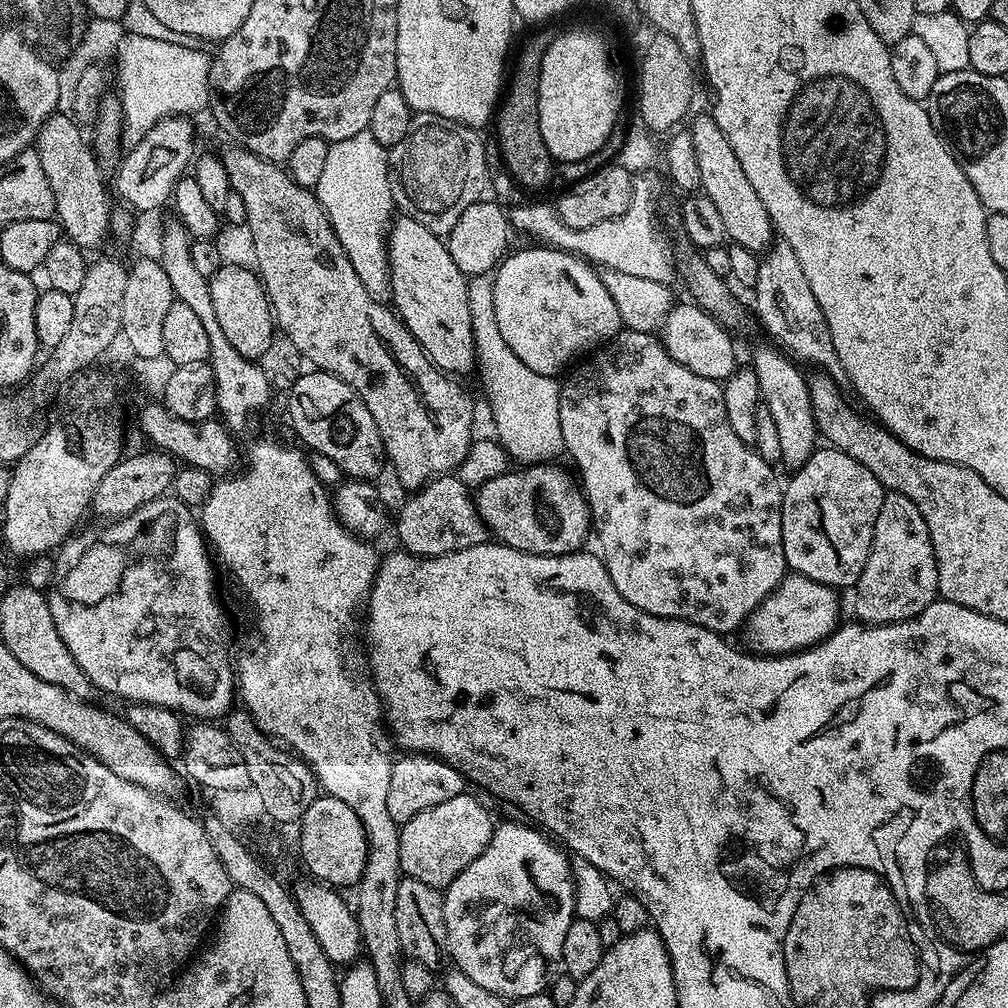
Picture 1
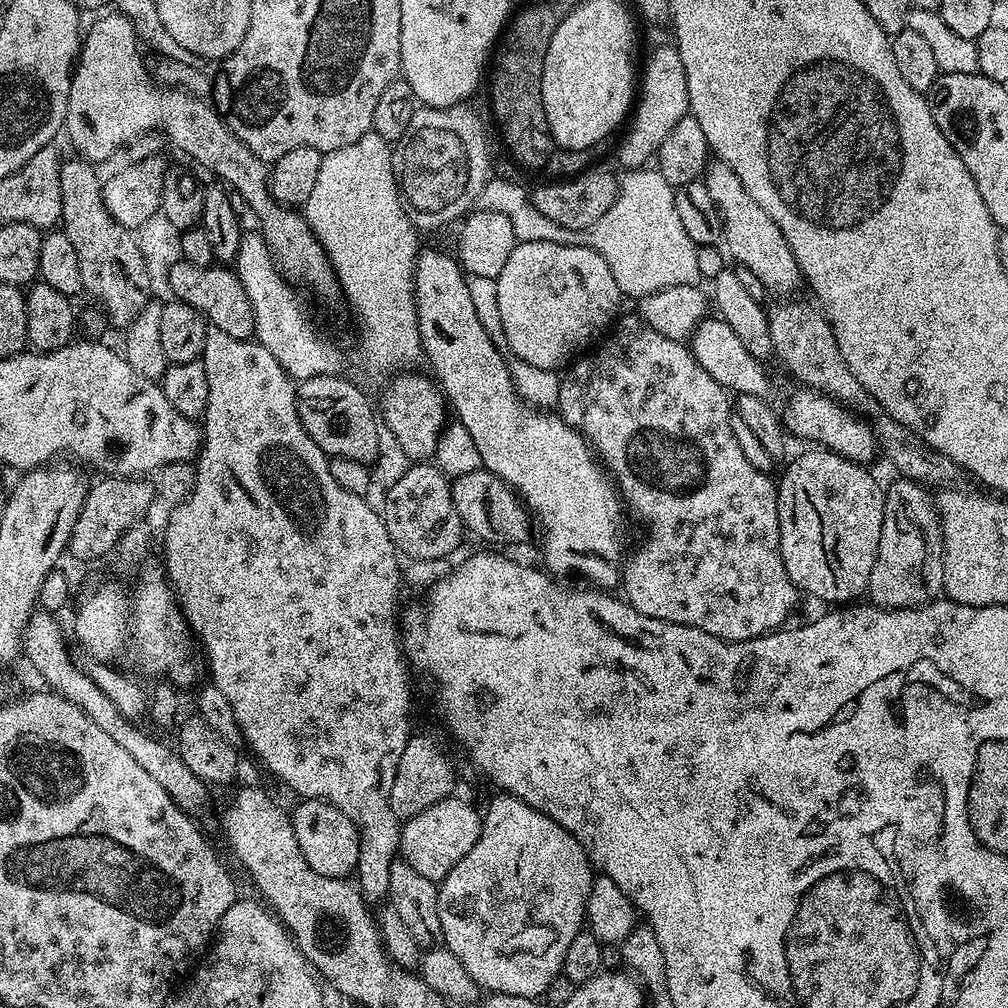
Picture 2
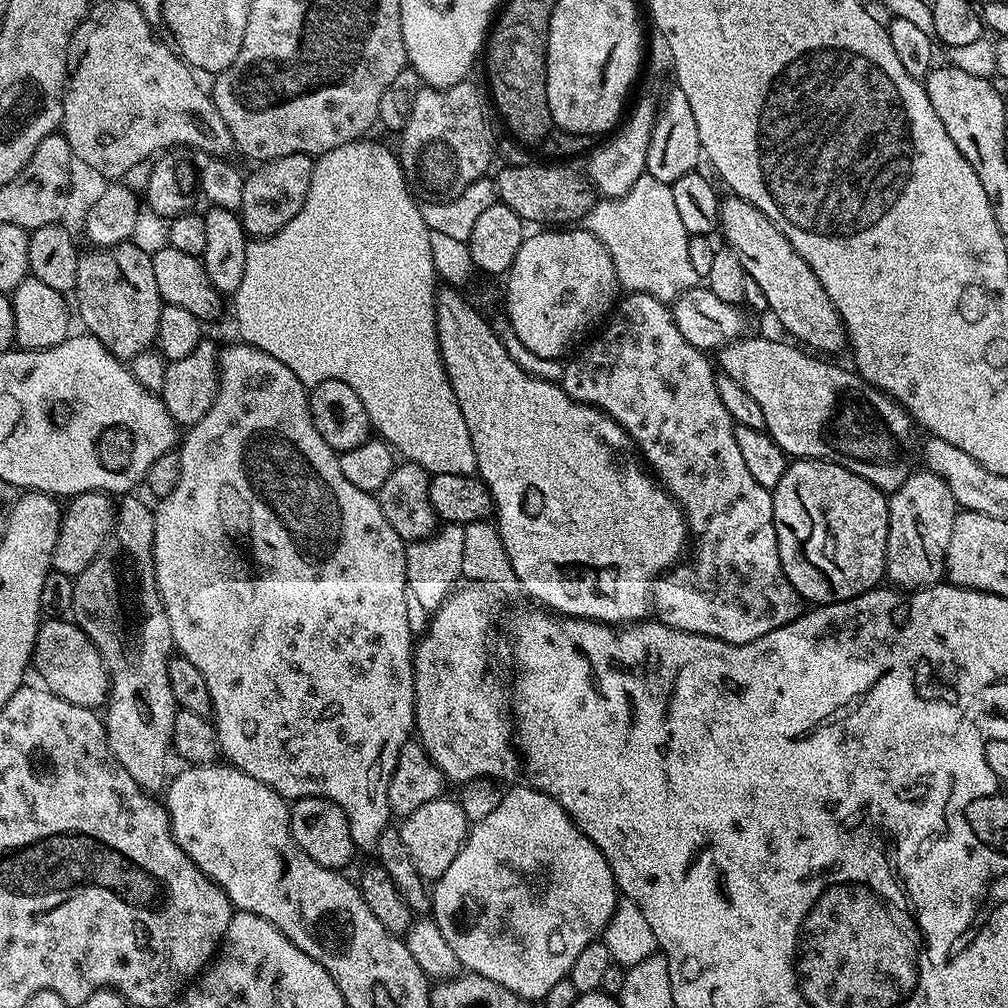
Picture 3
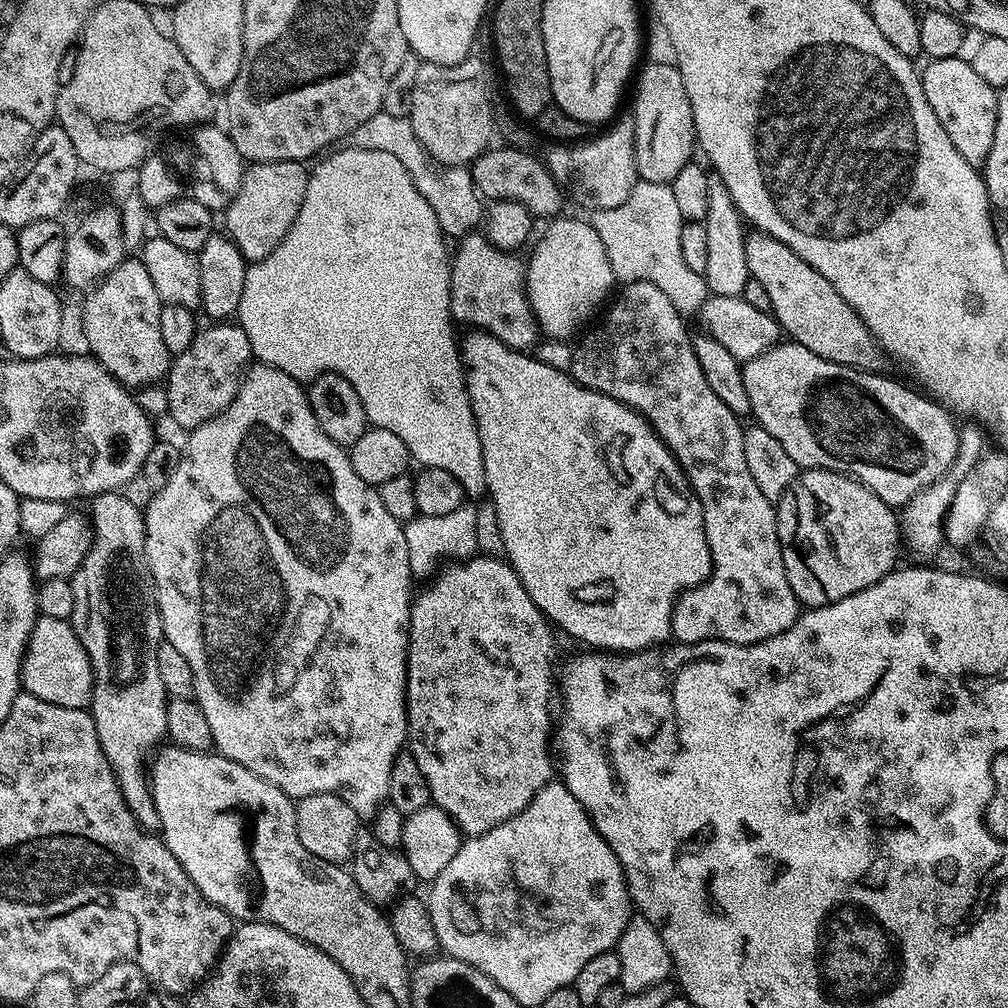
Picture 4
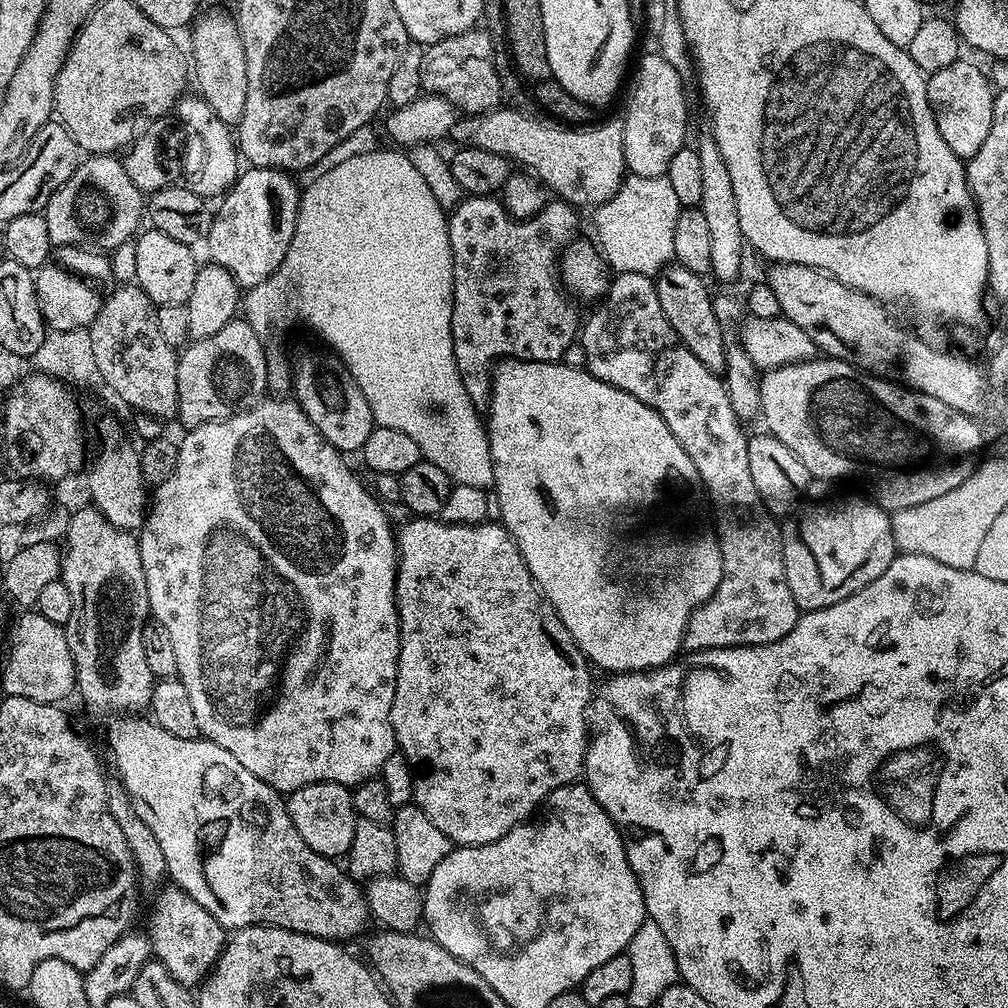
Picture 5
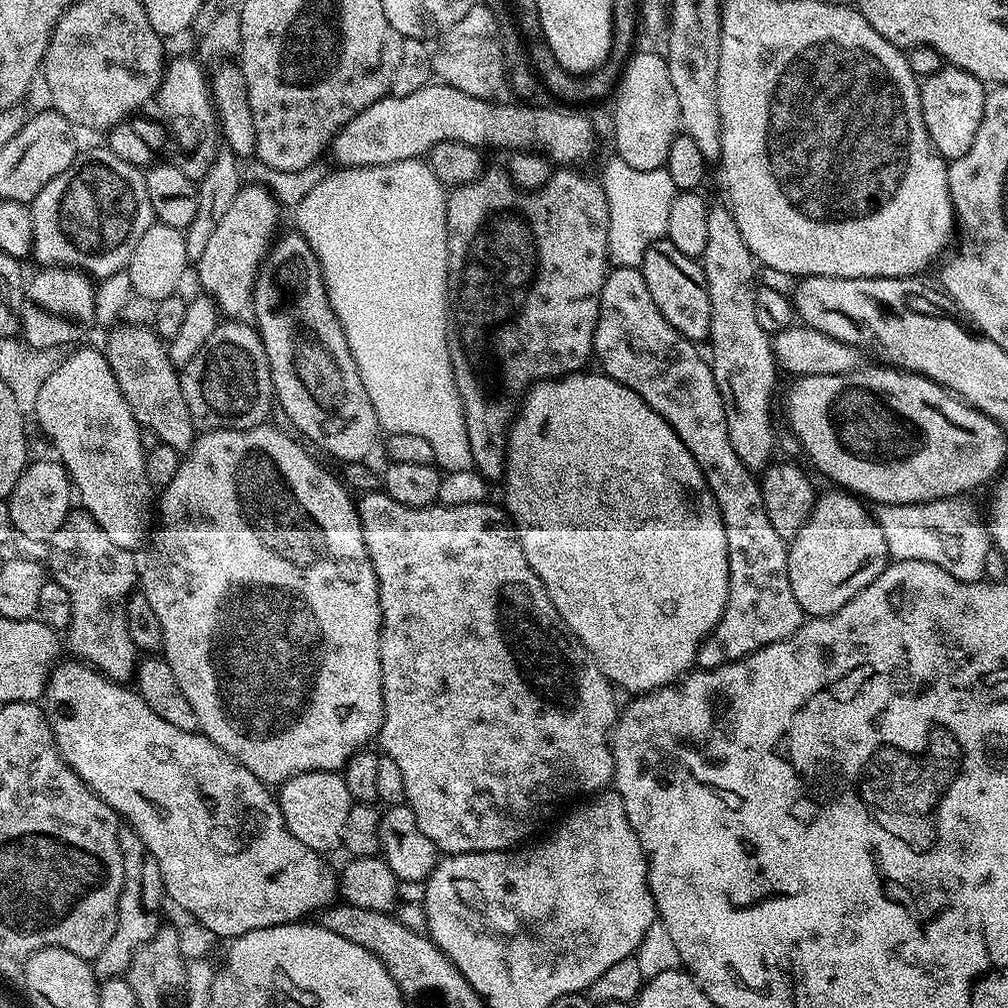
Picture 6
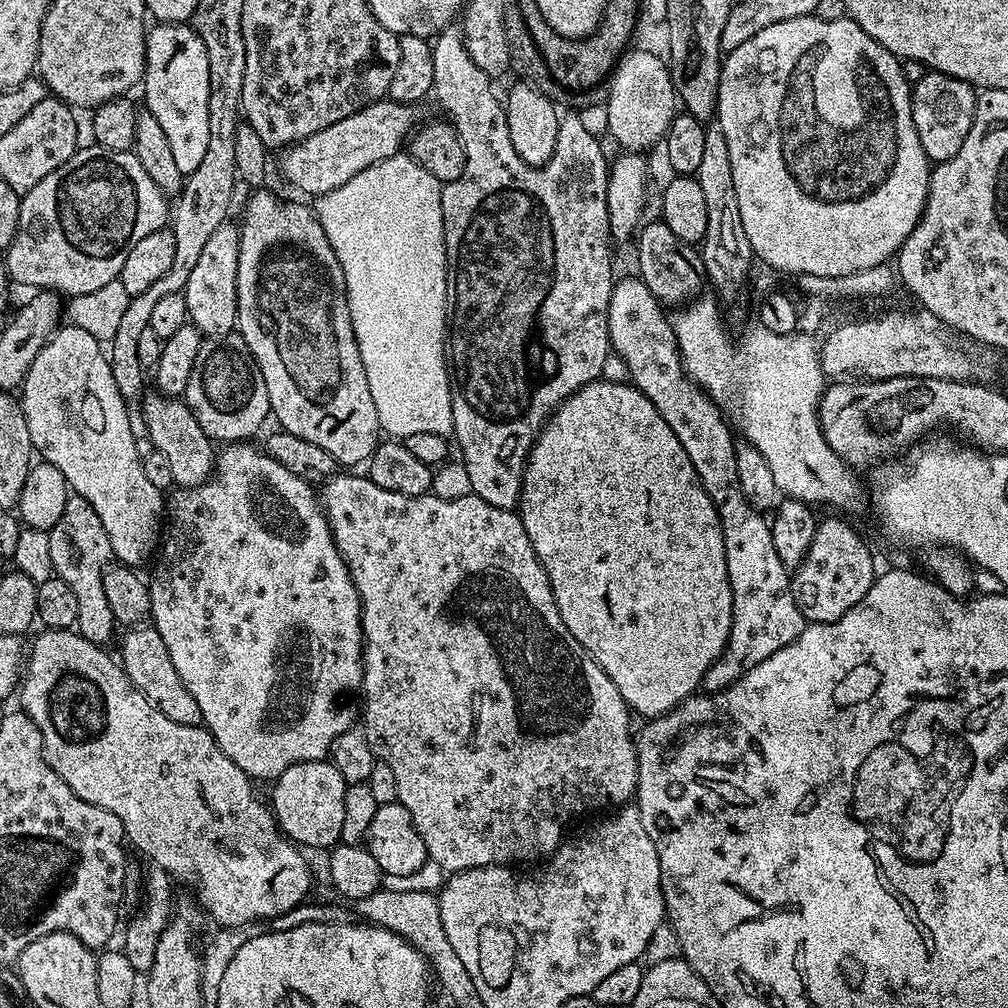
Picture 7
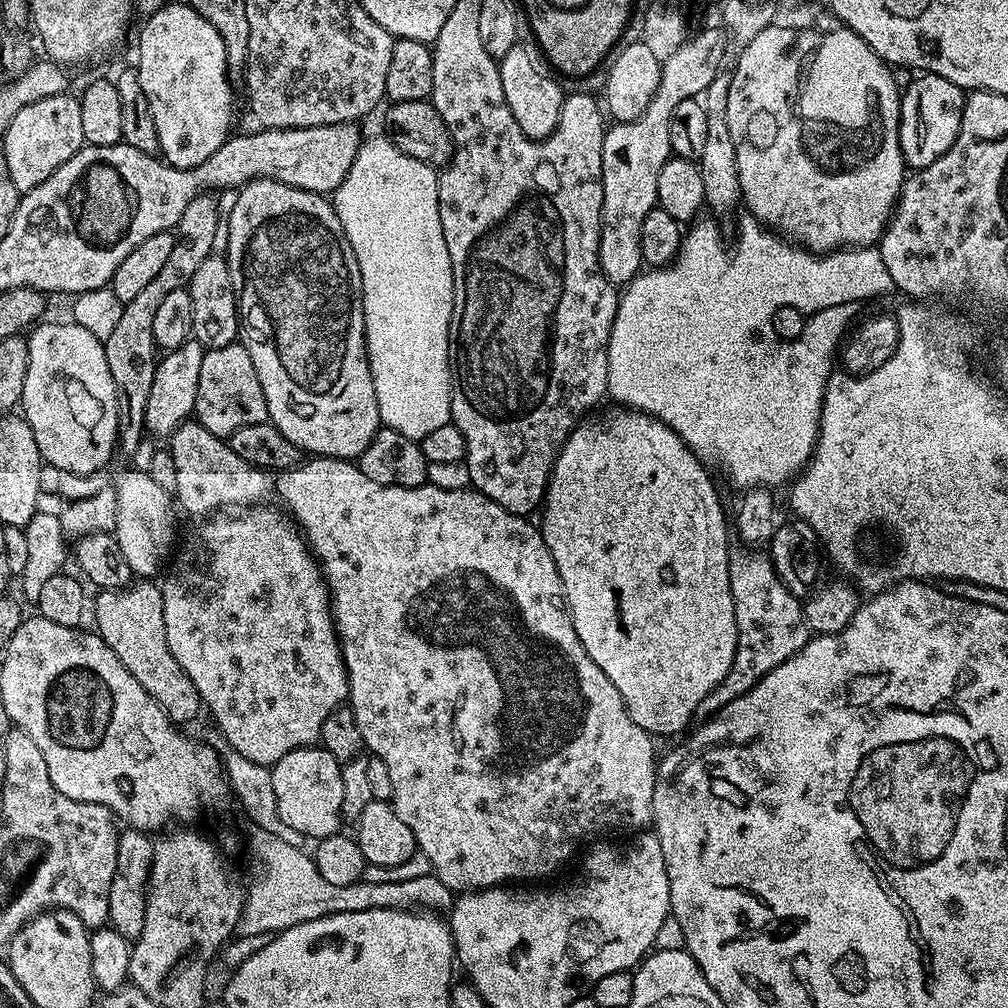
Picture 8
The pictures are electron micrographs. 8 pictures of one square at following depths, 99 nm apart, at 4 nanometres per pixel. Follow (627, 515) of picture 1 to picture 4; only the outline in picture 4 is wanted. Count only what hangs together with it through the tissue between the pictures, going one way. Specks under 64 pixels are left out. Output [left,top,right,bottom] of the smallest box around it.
[570,282,802,644]

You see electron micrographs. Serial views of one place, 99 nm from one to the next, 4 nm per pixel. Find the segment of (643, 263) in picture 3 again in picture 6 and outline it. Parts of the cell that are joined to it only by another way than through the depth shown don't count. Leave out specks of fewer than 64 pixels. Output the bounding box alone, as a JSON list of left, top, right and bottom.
[602,159,678,268]

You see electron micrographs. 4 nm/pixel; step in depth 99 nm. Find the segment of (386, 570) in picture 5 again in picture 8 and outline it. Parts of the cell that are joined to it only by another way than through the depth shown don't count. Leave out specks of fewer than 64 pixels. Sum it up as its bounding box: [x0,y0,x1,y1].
[162,506,348,766]

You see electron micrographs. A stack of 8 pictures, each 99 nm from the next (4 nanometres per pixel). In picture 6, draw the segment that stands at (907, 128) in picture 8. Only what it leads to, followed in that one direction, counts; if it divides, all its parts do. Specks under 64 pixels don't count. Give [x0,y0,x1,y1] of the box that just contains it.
[920,66,985,160]

